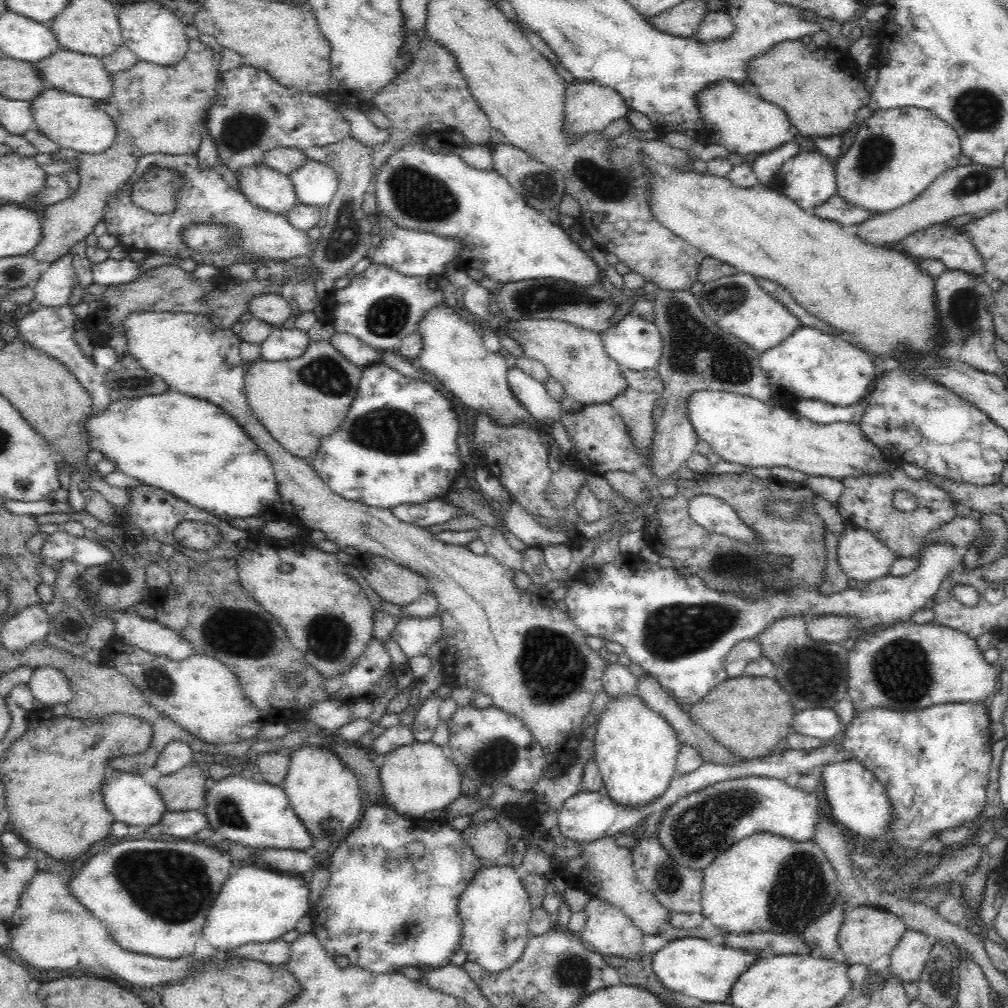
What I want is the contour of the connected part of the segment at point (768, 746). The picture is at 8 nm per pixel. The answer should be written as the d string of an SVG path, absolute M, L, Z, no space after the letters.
M744 674L727 678L686 711L694 724L701 726L718 744L744 761L789 749L787 734L792 730L794 708L774 678L752 679Z

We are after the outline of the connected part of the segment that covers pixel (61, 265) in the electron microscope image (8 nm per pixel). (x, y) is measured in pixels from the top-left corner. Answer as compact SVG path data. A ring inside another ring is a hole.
M68 250L58 260L44 266L33 287L36 300L41 306L59 307L68 304L68 298L72 296L76 284L73 256L71 250Z

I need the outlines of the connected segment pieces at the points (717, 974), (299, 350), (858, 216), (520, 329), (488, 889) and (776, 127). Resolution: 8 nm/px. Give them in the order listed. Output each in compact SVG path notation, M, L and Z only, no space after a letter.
M682 937L668 941L653 954L653 971L658 982L665 988L680 992L702 1002L725 1002L729 998L730 988L736 978L750 968L760 954L756 952L743 952L726 945L713 945L705 939L698 937Z
M296 327L274 328L270 336L261 342L261 358L270 362L299 358L308 350L310 341L307 332Z
M838 195L830 196L824 204L814 207L811 213L820 219L836 222L848 229L874 215L873 212L866 211L862 207L846 203Z
M509 319L499 332L518 342L523 351L522 357L539 360L550 377L564 388L566 396L583 406L609 403L618 392L628 389L622 369L606 353L600 333L581 330L573 324L554 319Z
M485 864L474 872L474 879L462 890L456 911L461 918L460 950L488 973L510 968L524 954L528 937L528 921L533 906L529 895L511 865Z
M718 80L696 94L698 113L704 123L703 134L711 143L724 145L731 153L745 156L750 152L764 153L779 148L794 138L796 128L776 104L764 100L751 88L735 80Z

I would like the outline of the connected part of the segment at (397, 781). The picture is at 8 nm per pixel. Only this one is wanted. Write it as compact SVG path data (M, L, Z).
M411 742L389 752L379 768L384 804L401 816L425 817L426 812L445 809L462 794L459 766L447 758L442 747L430 742Z

